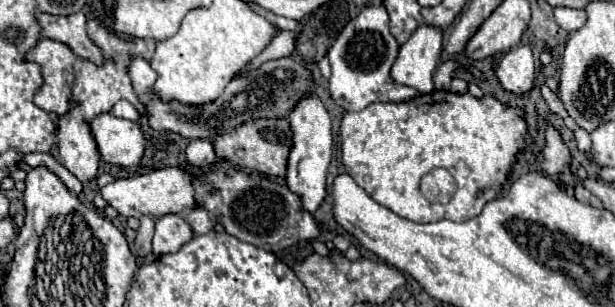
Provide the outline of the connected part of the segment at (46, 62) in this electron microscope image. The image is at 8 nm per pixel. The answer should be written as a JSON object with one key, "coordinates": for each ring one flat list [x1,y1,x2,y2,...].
{"coordinates":[[40,39,26,55,26,61,36,61,42,69,42,87,34,95,34,103,48,111,56,113,58,117,64,115,72,103,72,83,74,83,74,71,72,63,76,61,76,55,64,47,64,43,56,43,52,39]]}

